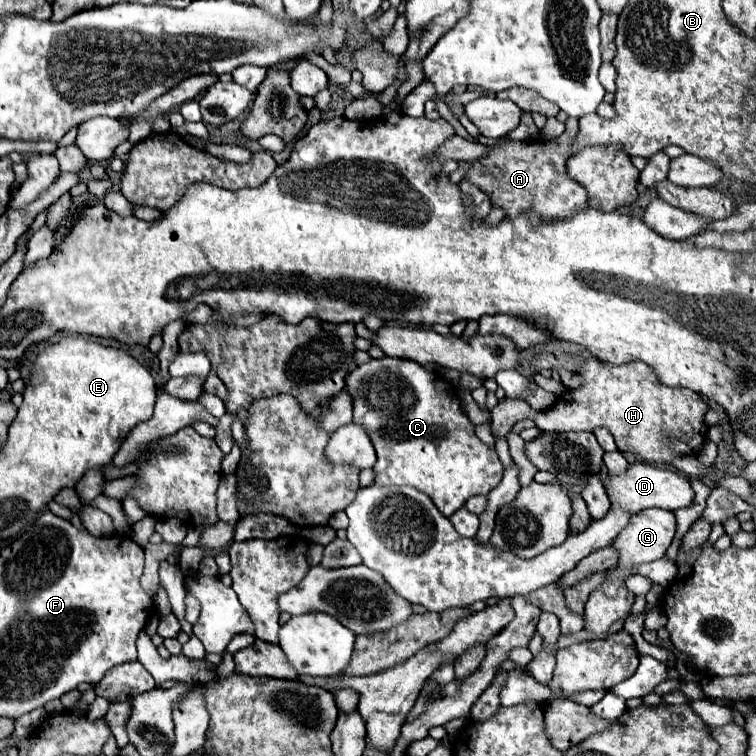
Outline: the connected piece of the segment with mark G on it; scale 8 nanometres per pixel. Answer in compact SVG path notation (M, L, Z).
M644 509L644 511L636 513L636 519L632 519L632 523L628 523L628 527L614 541L616 547L620 547L620 567L616 567L610 573L610 577L602 585L604 591L608 595L616 595L616 587L624 585L626 577L630 575L628 569L634 563L648 563L648 561L654 561L654 559L664 557L668 545L672 543L674 531L676 531L676 519L674 519L674 513L672 511L666 511L666 509Z

